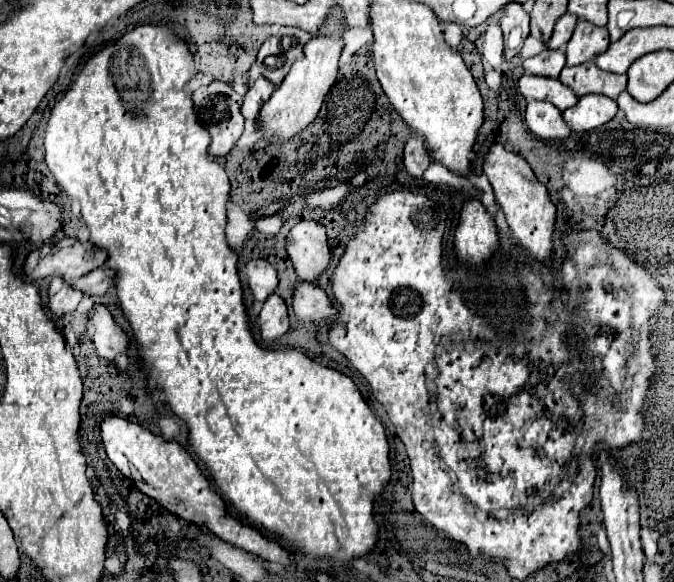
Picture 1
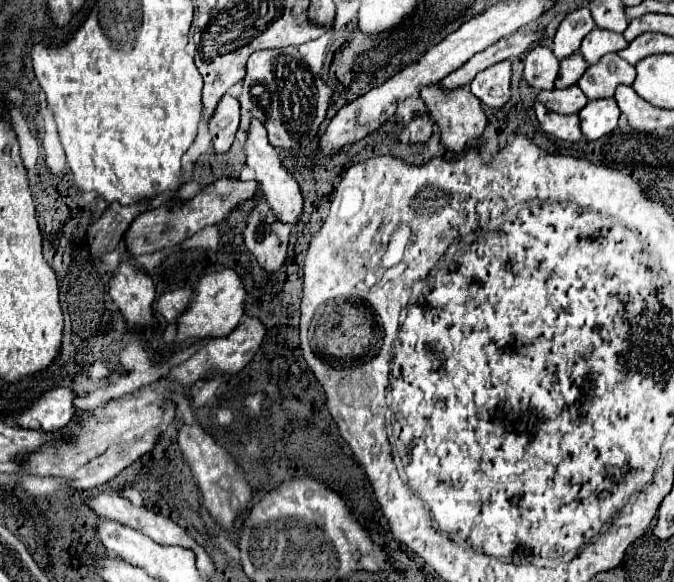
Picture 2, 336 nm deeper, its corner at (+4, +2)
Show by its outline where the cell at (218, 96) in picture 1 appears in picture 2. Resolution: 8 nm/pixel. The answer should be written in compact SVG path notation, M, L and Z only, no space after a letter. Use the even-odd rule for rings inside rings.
M226 93L224 99L220 99L220 107L216 107L216 115L208 121L216 153L224 153L230 149L238 125L240 125L240 103L238 99Z

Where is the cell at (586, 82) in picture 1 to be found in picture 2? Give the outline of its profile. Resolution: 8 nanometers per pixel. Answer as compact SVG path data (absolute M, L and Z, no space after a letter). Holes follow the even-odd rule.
M608 53L600 63L588 67L578 81L578 87L588 99L604 99L614 97L618 85L632 85L634 77L636 71L630 63L620 59L616 53Z

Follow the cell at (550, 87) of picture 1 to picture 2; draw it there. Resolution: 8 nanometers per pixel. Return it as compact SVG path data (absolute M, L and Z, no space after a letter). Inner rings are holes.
M568 87L568 89L554 89L554 91L540 91L538 101L544 103L550 111L572 115L580 113L582 107L588 103L588 97L580 91L580 87Z

